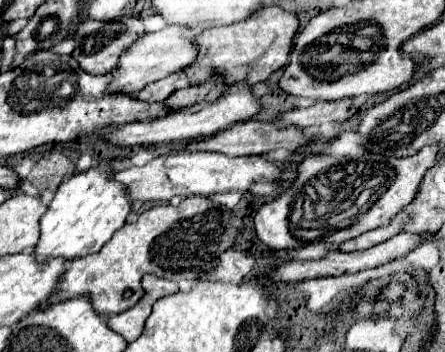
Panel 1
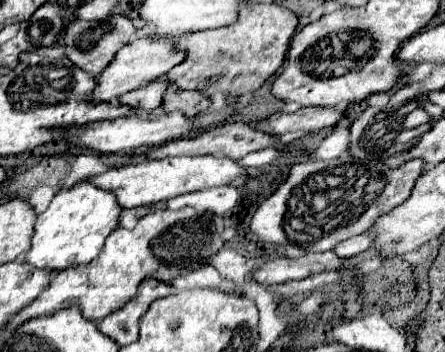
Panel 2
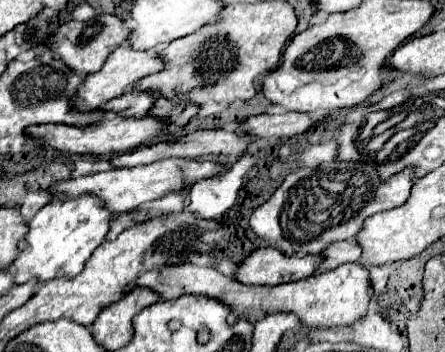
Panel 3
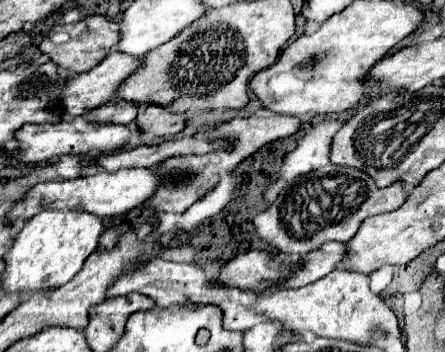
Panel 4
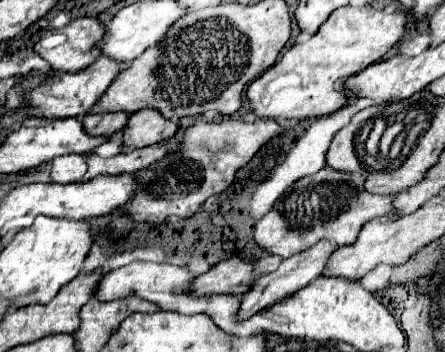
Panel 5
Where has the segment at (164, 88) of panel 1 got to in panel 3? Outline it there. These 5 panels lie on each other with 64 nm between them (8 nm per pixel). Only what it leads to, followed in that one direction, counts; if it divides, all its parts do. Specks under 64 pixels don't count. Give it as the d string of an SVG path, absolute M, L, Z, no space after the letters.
M130 90L120 98L114 98L108 104L104 104L102 110L116 112L120 116L146 116L154 102L156 102L156 92Z

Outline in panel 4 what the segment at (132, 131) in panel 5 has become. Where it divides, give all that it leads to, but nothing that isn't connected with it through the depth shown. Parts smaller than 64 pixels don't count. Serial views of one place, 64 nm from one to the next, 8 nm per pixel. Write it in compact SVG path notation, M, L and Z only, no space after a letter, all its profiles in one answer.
M150 104L140 110L136 124L142 132L152 132L154 136L174 136L178 134L186 124L186 114L168 112L168 108L160 108L158 104Z

